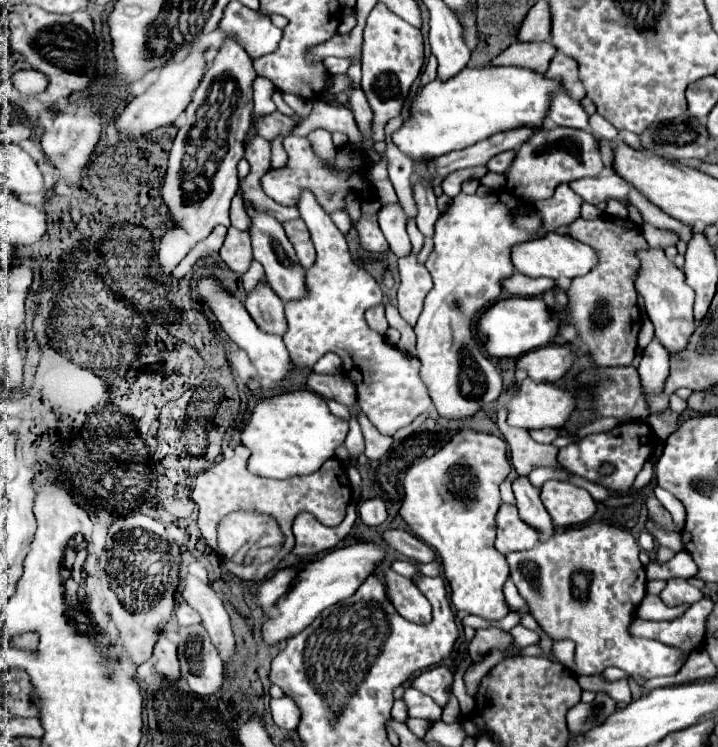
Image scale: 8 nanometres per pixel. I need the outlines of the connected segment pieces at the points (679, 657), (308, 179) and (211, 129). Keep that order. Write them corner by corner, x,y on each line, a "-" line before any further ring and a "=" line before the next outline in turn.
589,522
557,532
539,542
537,548
507,554
511,580
539,628
553,642
573,640
577,644
579,676
601,674
605,668
617,666
649,680
679,672
687,660
677,648
629,634
635,610
645,596
645,568
639,562
639,552
631,532
603,522
=
287,136
283,140
283,146
289,154
289,162
285,168
279,170
269,170
265,172
261,186
269,198
283,206
297,206
301,192
309,190
315,200
323,206
327,214
335,210
345,210
345,198
349,192
355,192
359,198
369,198
371,196
371,182
363,178
363,168
365,168
365,156
353,148
339,148
335,156
335,164
323,164
315,152
311,152
311,142
307,138
299,136
=
225,38
219,54
209,64
199,88
193,94
191,104
185,110
185,124
177,132
177,138
173,140
173,148
169,154
169,168
167,168
167,176
163,184
163,200
175,218
175,228
169,228
159,242
159,248
157,248
159,276
169,274
199,240
205,240
209,236
209,232
217,224
223,224
227,228
231,226
229,206
239,188
237,165
244,157
243,141
251,128
255,78
257,78
257,72
247,52
243,52
243,46
235,44
235,40
231,38

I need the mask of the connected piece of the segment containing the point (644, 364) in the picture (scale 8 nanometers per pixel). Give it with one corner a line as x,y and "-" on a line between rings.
657,340
645,348
637,372
641,376
641,390
645,392
649,414
663,416
669,410
669,396
663,392
669,376
669,354

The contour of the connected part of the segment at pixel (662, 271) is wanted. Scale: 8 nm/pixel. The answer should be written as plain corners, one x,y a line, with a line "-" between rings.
649,248
647,252
637,254
643,260
643,268
635,280
637,292
645,300
647,314
655,326
655,338
671,352
679,354
687,348
691,332
695,332
695,318
693,318
693,298
695,292
685,284
685,274
665,256
663,250

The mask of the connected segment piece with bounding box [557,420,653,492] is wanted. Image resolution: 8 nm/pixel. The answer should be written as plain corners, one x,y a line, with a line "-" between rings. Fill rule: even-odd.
635,420
635,422
621,424
621,426
613,428
611,432
605,432
605,434
589,434
581,442
567,444
565,448
559,450
557,462
563,468
567,468
569,472
577,474
577,476
583,476
583,478
593,480
593,482
601,482
609,490
627,492
631,488
631,484
635,482
635,476
641,472
643,464
651,456
651,450
653,450
651,444
653,444
651,428
645,422
-
603,464
613,464
615,466
615,472
611,476
599,476
599,468

